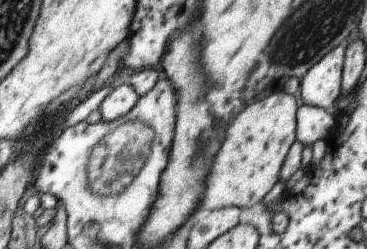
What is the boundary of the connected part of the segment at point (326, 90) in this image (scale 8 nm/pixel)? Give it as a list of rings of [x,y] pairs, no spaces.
[[[349,41],[338,45],[316,63],[301,82],[300,96],[305,104],[332,109],[342,95],[342,77]]]

